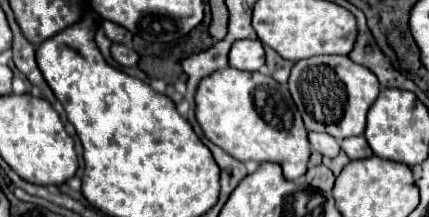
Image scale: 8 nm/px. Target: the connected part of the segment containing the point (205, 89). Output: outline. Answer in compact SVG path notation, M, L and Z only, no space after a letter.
M226 67L222 71L216 71L214 75L208 75L196 91L196 119L200 127L204 129L204 135L218 145L220 149L226 149L234 159L248 161L254 159L258 163L272 161L278 163L286 175L286 179L294 181L302 177L308 169L310 159L310 143L308 133L304 129L304 121L284 85L278 85L270 75L264 73L244 73L232 67Z

